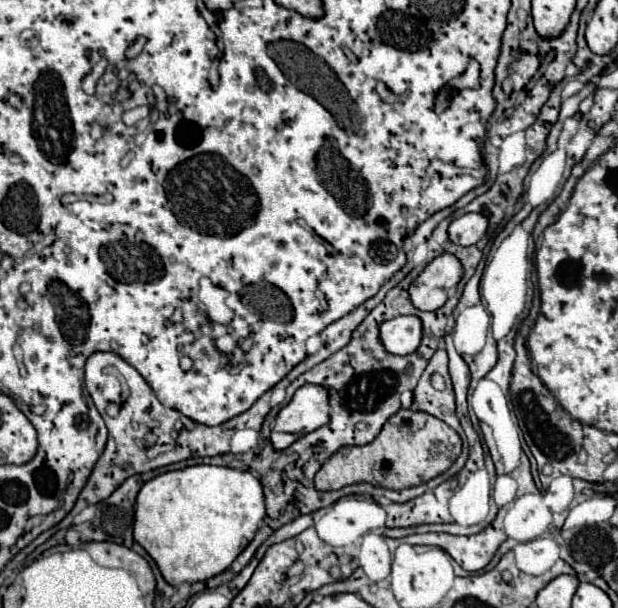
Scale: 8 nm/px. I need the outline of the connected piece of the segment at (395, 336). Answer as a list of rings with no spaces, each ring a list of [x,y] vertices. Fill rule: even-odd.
[[[395,316],[379,326],[379,338],[389,354],[407,356],[421,342],[421,322],[417,316]]]

